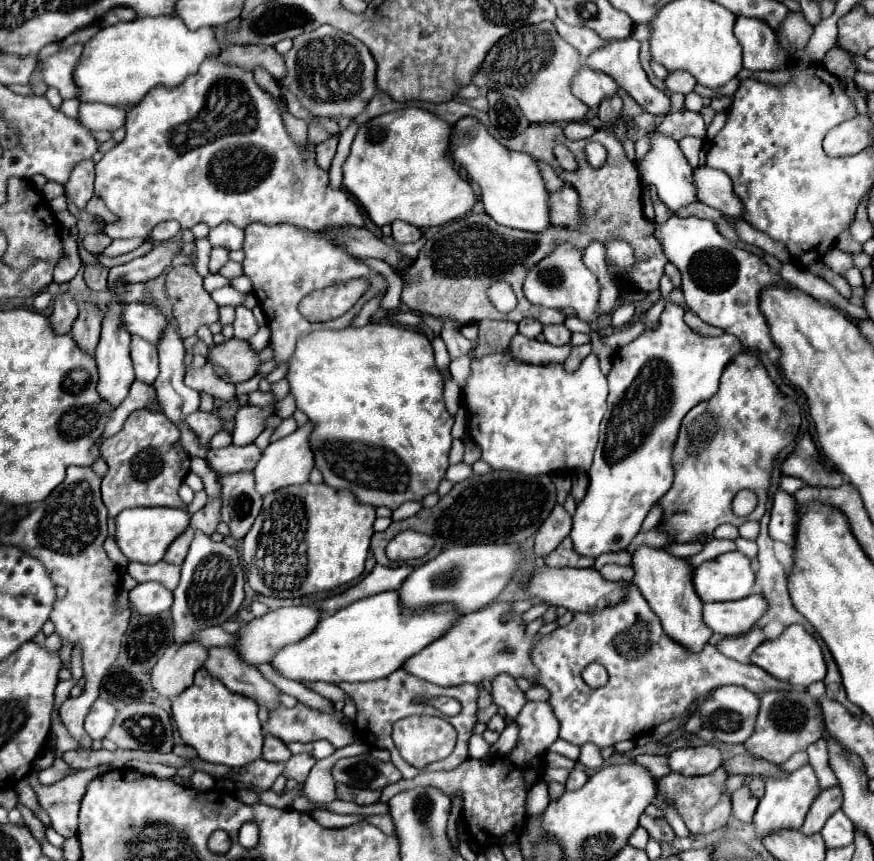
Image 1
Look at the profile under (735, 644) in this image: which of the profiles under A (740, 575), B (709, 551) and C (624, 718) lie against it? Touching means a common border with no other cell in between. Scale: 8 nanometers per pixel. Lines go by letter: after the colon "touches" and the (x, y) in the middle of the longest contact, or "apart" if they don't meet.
A: apart
B: apart
C: touches (730, 657)

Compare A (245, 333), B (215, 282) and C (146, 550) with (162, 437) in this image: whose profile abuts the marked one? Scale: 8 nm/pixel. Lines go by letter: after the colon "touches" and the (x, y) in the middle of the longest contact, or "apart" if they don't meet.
A: apart
B: apart
C: touches (149, 506)

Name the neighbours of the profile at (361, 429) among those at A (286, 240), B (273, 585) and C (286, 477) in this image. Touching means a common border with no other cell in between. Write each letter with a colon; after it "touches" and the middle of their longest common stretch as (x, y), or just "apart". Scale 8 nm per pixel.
A: touches (314, 331)
B: touches (351, 492)
C: touches (309, 443)

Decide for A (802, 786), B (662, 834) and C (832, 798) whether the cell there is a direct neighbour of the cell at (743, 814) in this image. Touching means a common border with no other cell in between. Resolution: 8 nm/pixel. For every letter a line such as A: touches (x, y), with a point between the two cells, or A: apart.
A: touches (755, 810)
B: apart
C: apart

